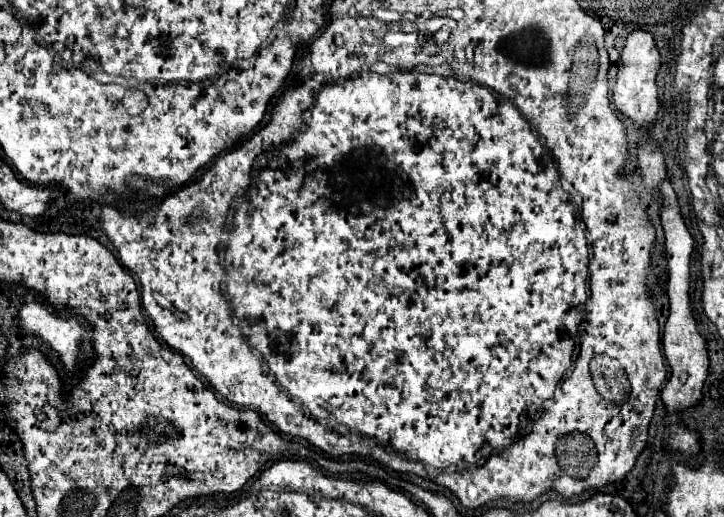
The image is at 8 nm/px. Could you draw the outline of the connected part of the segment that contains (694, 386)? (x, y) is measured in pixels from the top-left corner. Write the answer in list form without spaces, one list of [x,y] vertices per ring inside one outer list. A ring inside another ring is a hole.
[[[668,178],[662,180],[660,194],[662,194],[660,218],[662,218],[662,228],[666,234],[666,258],[668,258],[666,292],[670,296],[670,316],[666,320],[664,336],[662,336],[664,356],[670,366],[670,380],[660,390],[660,398],[666,404],[668,412],[674,414],[676,410],[692,406],[702,398],[702,386],[708,376],[708,344],[706,344],[706,338],[698,332],[696,320],[690,308],[690,254],[694,250],[694,240],[684,224],[676,192],[672,190]]]

